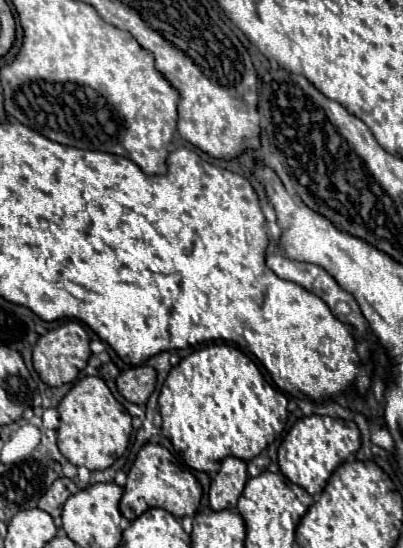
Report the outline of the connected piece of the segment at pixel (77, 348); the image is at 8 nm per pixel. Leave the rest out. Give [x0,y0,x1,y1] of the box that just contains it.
[32,320,92,386]

